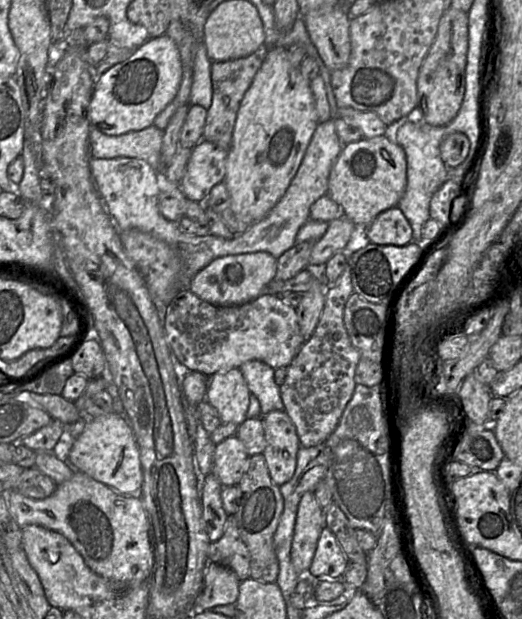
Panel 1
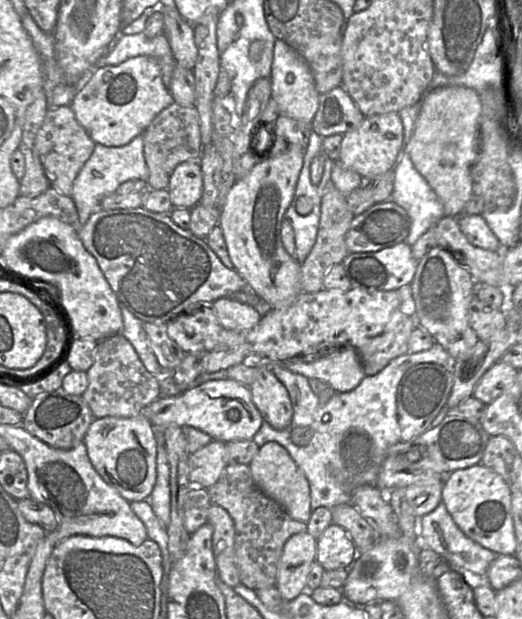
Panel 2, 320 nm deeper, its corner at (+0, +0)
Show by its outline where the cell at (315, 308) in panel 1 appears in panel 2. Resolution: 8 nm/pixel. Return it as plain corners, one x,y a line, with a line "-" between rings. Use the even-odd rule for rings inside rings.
331,183
325,192
321,203
320,223
316,242
300,268
300,292
315,293
324,289
324,277
328,270
341,264
350,253
345,243
345,236
354,215
351,212
346,195
337,190

